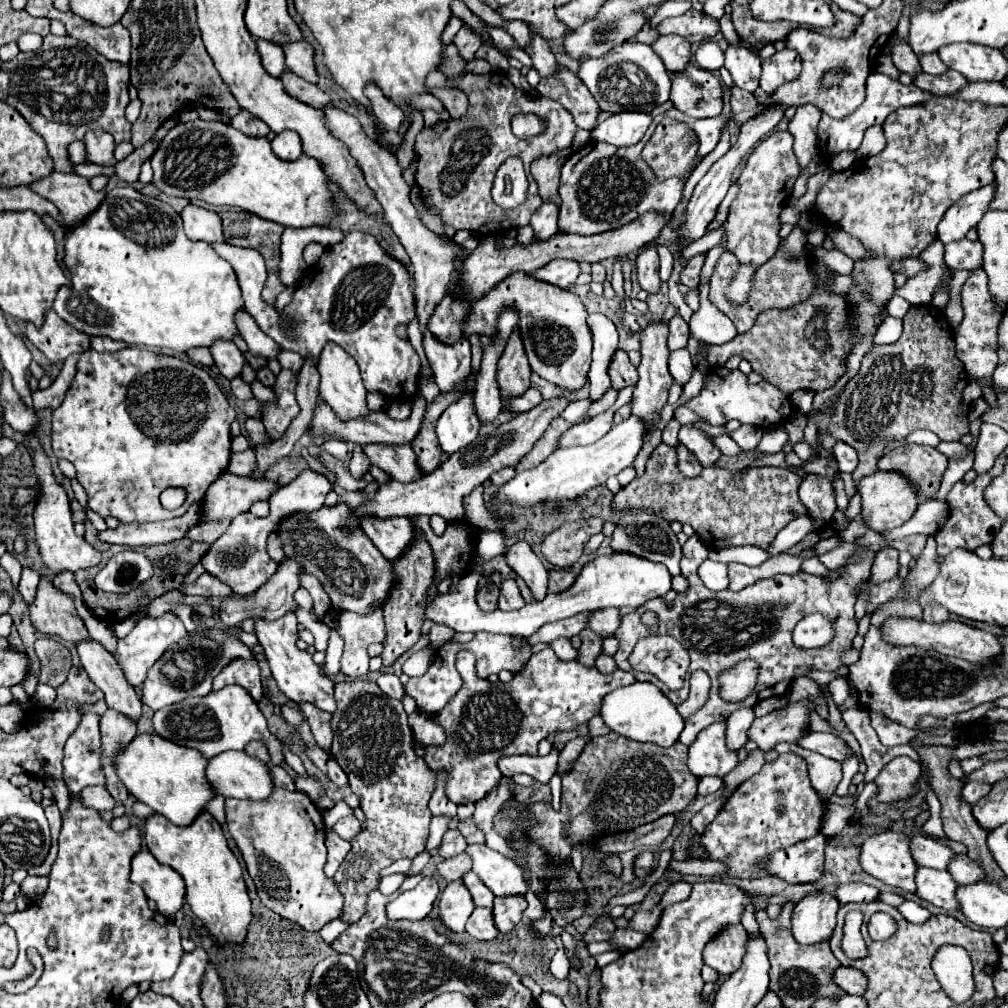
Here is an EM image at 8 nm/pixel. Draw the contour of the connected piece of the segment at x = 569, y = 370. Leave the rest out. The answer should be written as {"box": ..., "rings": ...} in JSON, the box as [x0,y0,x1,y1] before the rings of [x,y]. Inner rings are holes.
{"box":[463,272,591,390],"rings":[[[515,272],[471,306],[463,332],[467,336],[497,336],[497,320],[503,310],[515,310],[519,314],[521,340],[535,374],[567,390],[575,390],[585,384],[591,364],[591,330],[587,328],[587,310],[579,296],[553,284],[535,280],[525,272]]]}

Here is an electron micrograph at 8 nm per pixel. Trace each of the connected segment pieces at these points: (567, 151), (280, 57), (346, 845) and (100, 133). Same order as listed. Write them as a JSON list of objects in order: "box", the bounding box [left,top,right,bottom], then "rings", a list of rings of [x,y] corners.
[{"box":[531,148,573,200],"rings":[[[563,148],[563,150],[557,150],[555,154],[549,154],[549,156],[545,154],[545,156],[539,156],[537,160],[533,160],[531,174],[533,174],[535,182],[539,184],[539,194],[543,200],[559,198],[557,188],[559,188],[561,166],[571,156],[571,152],[573,152],[573,148]]]},{"box":[257,40,285,76],"rings":[[[257,40],[257,52],[261,56],[261,64],[263,68],[271,74],[271,76],[279,76],[279,72],[283,72],[285,68],[285,54],[281,50],[279,44],[273,44],[269,40]]]},{"box":[325,832,351,876],"rings":[[[327,832],[327,864],[325,864],[325,874],[333,876],[337,872],[337,868],[341,866],[345,854],[351,850],[351,842],[343,840],[341,836],[337,836],[335,832]]]},{"box":[83,130,117,166],"rings":[[[91,130],[91,132],[85,134],[83,142],[87,146],[89,162],[101,164],[101,166],[113,166],[117,162],[113,158],[115,142],[113,142],[113,138],[111,138],[109,132],[105,132],[105,130]]]}]

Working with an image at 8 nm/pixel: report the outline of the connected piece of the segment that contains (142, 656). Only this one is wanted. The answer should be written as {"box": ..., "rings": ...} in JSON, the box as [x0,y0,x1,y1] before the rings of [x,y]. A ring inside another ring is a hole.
{"box":[115,612,189,688],"rings":[[[167,612],[167,614],[159,616],[159,618],[147,616],[147,618],[143,618],[143,620],[139,620],[139,624],[131,630],[131,634],[127,634],[125,638],[119,640],[115,660],[117,660],[119,666],[123,668],[127,682],[137,688],[137,686],[147,678],[149,668],[163,656],[163,652],[165,652],[167,648],[175,646],[175,644],[185,642],[185,640],[189,640],[189,632],[185,630],[185,626],[183,626],[183,622],[181,622],[181,618],[179,618],[177,614]]]}

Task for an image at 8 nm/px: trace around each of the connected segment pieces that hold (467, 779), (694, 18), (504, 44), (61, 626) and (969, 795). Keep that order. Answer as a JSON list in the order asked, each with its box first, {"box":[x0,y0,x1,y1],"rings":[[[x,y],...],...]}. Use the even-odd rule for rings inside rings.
[{"box":[425,648,635,804],"rings":[[[551,648],[535,652],[523,670],[507,684],[479,678],[475,665],[476,659],[471,652],[459,652],[457,670],[461,672],[463,686],[453,700],[435,714],[435,722],[445,730],[447,740],[443,746],[425,748],[425,762],[429,768],[447,768],[453,772],[447,784],[447,796],[455,804],[483,800],[501,780],[497,762],[503,756],[537,756],[539,740],[557,730],[573,730],[589,722],[589,718],[599,712],[599,704],[607,692],[635,682],[633,674],[625,670],[601,674],[597,668],[563,662]]]},{"box":[659,10,719,42],"rings":[[[687,10],[681,16],[665,18],[659,26],[659,34],[679,34],[687,38],[689,42],[701,42],[705,38],[711,38],[719,30],[719,22],[707,14],[699,14],[697,10]]]},{"box":[487,26,517,50],"rings":[[[487,26],[489,28],[489,34],[495,42],[495,46],[499,46],[501,50],[509,50],[509,48],[517,48],[517,42],[513,36],[509,36],[505,30],[501,28],[493,28],[493,26]]]},{"box":[31,576,89,642],"rings":[[[45,576],[39,580],[37,596],[31,604],[31,622],[37,630],[69,642],[89,638],[85,624],[75,610],[73,596],[55,588]]]},{"box":[963,782,991,804],"rings":[[[967,782],[963,788],[963,798],[973,804],[975,800],[983,798],[991,790],[991,784],[979,784],[979,782]]]}]

